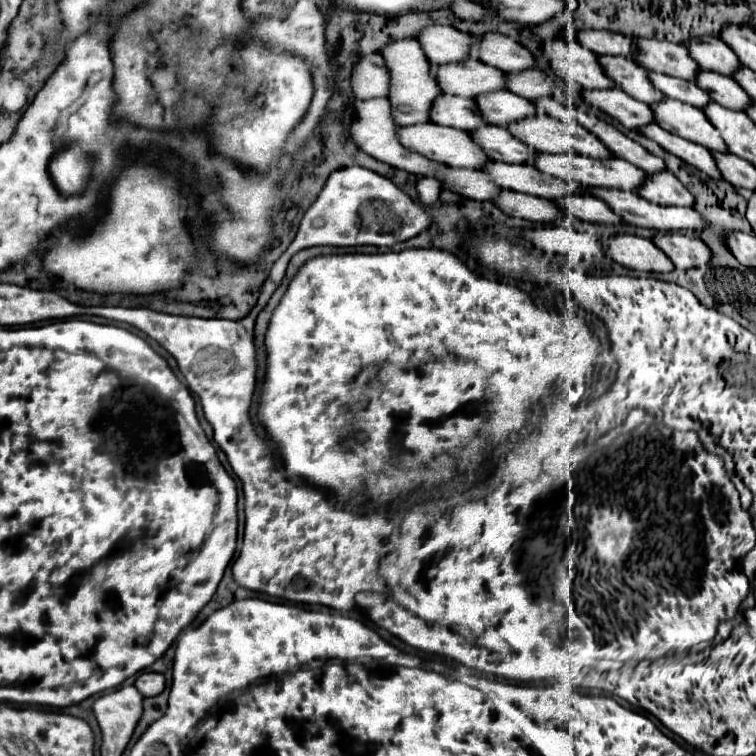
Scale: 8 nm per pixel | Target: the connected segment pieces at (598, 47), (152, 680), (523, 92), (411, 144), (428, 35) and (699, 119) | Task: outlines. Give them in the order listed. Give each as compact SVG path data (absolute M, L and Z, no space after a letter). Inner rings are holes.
M577 30L573 42L579 42L583 48L595 52L595 54L617 54L631 58L633 56L633 44L629 36L607 32L607 30Z
M143 672L139 674L139 678L135 680L135 688L147 698L147 696L157 696L163 692L165 688L165 678L161 674L155 672Z
M529 68L525 72L507 72L505 88L527 100L537 100L541 96L553 96L553 78L537 74L535 68Z
M427 122L427 124L413 124L413 126L399 126L399 132L397 132L397 138L399 142L411 150L411 152L419 152L423 156L427 156L429 160L435 160L439 164L445 164L445 166L457 166L457 168L483 168L483 164L489 160L485 156L485 152L471 140L469 132L463 132L463 130L457 130L457 128L447 128L447 126L439 126L439 124L433 124L433 122Z
M425 26L417 34L417 40L433 64L447 64L447 62L459 62L469 58L469 46L473 44L473 38L465 32L459 32L451 26Z
M671 98L653 102L649 108L655 116L653 122L669 130L671 134L693 140L695 144L703 144L709 150L727 152L719 132L715 132L713 124L707 122L707 116L703 116L703 110Z

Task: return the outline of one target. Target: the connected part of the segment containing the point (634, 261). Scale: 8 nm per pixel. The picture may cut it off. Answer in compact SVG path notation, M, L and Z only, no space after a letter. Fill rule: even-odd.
M617 232L609 238L603 238L605 256L613 262L641 272L671 272L673 264L667 256L653 248L653 242L635 234Z

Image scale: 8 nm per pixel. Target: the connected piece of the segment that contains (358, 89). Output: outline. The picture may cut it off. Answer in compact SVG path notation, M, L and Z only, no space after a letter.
M361 54L353 70L351 88L355 98L367 100L375 96L389 96L389 72L381 54Z

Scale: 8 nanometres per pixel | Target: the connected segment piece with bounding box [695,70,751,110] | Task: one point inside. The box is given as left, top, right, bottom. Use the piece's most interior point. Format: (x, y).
(722, 89)

